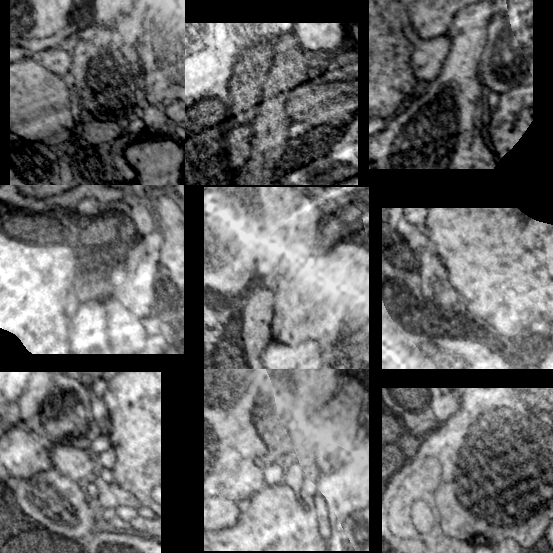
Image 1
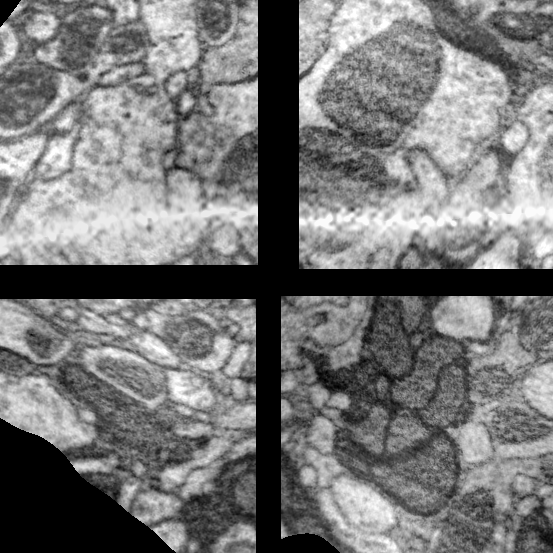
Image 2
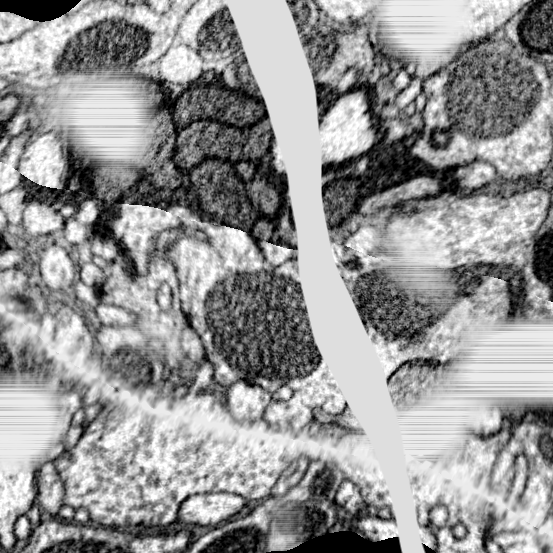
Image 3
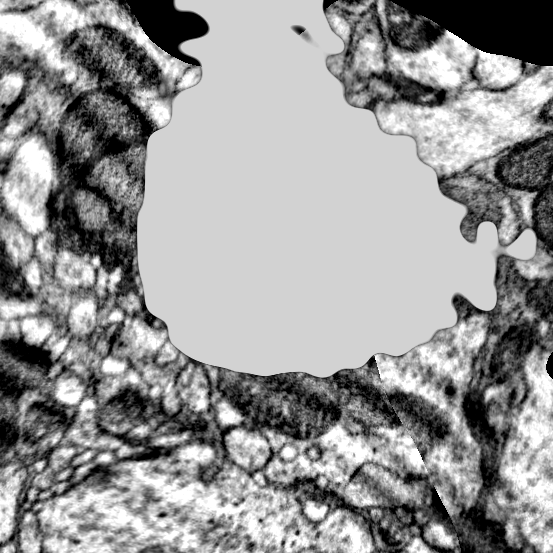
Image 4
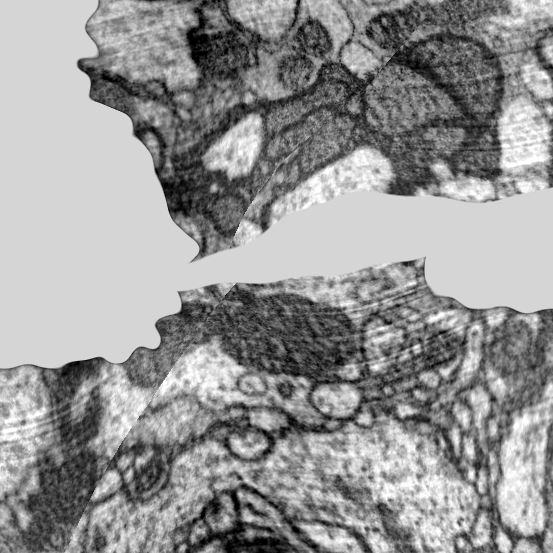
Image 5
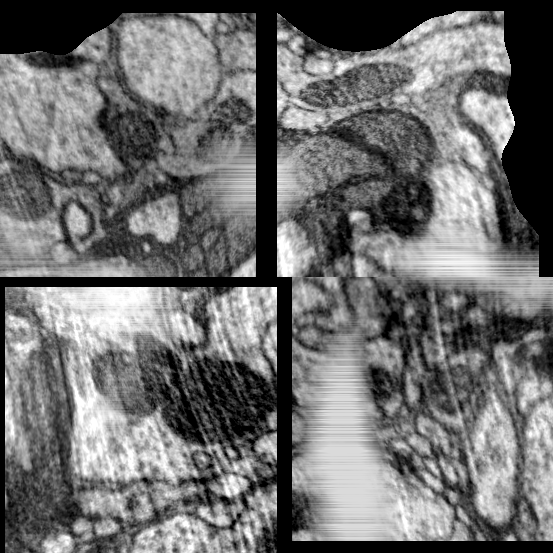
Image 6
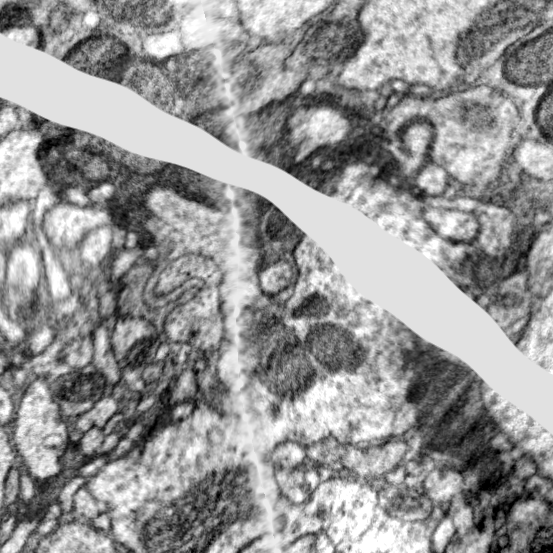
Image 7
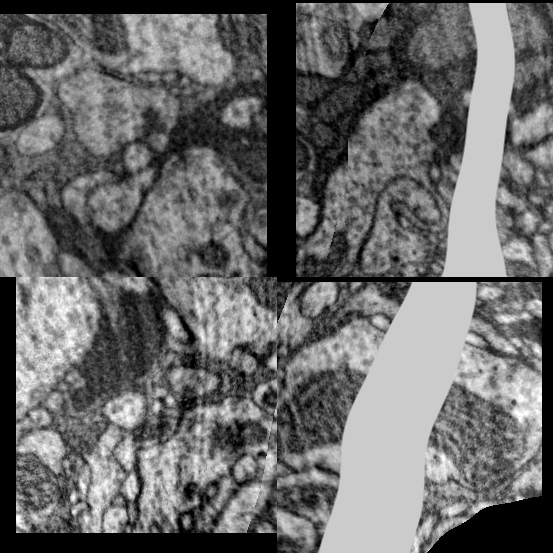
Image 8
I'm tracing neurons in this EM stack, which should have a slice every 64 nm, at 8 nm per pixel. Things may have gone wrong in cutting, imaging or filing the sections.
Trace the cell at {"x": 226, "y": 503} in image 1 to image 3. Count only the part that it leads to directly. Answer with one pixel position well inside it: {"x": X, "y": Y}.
{"x": 243, "y": 400}

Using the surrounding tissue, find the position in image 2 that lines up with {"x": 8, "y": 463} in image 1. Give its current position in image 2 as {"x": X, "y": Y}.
{"x": 184, "y": 398}

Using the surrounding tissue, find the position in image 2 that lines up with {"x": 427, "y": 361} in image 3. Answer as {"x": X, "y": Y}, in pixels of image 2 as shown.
{"x": 318, "y": 44}

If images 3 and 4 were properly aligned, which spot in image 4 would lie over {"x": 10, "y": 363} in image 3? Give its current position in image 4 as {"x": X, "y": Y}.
{"x": 17, "y": 420}

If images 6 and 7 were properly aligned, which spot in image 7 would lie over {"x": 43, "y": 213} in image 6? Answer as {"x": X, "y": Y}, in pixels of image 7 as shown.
{"x": 456, "y": 133}

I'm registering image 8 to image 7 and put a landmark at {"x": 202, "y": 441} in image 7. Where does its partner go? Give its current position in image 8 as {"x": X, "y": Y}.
{"x": 354, "y": 345}

